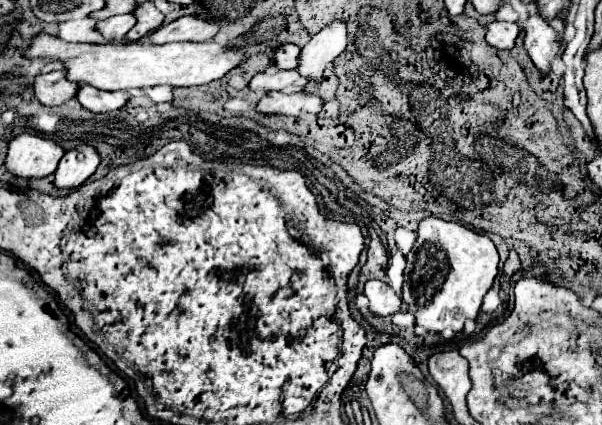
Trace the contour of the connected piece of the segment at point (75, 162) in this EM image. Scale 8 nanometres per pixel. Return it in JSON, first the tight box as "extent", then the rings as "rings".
{"extent":[54,144,100,190],"rings":[[[82,144],[76,150],[64,154],[58,170],[54,172],[54,186],[60,190],[76,190],[96,172],[98,164],[100,158],[96,150],[88,144]]]}

